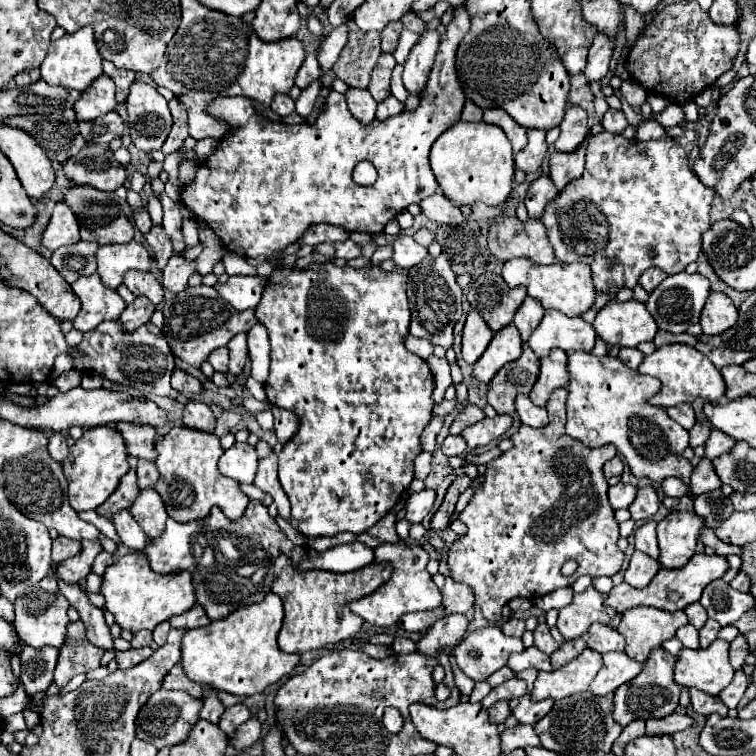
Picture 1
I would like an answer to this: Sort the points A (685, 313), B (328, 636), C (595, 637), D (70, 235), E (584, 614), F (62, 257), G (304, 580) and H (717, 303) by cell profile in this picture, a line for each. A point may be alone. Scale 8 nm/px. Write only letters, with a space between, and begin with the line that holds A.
A
B G
C
D
E
F
H

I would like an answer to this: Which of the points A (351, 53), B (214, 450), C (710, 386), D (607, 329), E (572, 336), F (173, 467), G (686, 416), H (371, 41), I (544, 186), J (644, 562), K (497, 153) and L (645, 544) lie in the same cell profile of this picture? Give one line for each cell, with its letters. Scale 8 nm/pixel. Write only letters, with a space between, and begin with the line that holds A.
A H
B F
C
D
E
G
I
J
K
L

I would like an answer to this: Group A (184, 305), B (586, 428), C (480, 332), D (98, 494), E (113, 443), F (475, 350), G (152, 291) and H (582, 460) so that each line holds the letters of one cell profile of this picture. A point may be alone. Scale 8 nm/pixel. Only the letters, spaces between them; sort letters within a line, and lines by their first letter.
A
B
C F
D E
G
H

